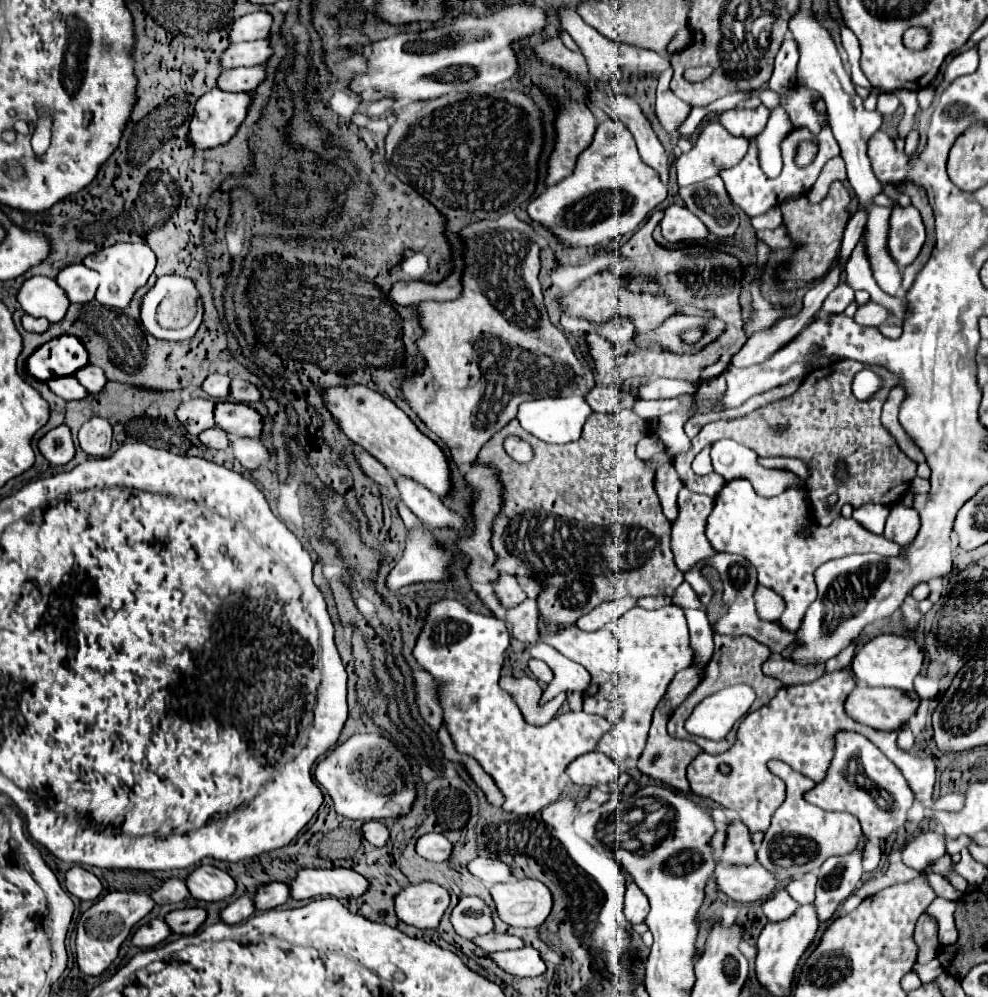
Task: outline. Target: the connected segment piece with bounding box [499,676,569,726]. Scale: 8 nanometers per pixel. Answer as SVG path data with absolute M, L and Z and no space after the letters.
M503 676L499 680L499 686L513 696L517 706L521 706L525 720L533 726L543 726L549 720L553 720L553 716L569 696L569 692L561 692L553 700L543 702L543 690L539 682L529 676L521 676L521 678Z

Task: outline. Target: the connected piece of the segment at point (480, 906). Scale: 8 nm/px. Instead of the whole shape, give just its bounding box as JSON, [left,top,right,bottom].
[451,898,493,938]

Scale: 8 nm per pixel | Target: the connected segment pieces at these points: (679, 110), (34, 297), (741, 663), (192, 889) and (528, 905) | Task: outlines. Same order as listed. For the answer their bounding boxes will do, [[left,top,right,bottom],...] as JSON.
[[655,68,691,150],[17,276,69,322],[669,636,783,754],[185,866,235,902],[489,880,551,928]]

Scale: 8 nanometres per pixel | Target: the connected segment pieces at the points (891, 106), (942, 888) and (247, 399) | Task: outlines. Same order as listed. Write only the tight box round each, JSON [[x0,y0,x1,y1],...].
[[876,93,900,115],[921,872,959,900],[229,380,261,404]]

